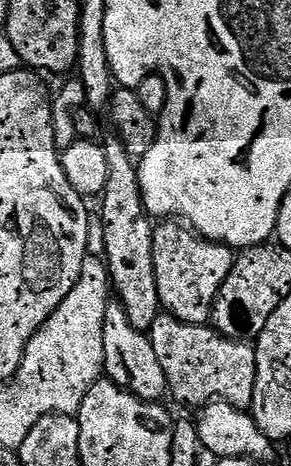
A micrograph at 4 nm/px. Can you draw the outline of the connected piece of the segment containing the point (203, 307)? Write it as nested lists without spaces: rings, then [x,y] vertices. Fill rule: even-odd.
[[[156,223],[153,234],[153,274],[157,274],[157,298],[162,311],[186,324],[207,324],[215,308],[215,299],[233,270],[235,257],[236,253],[226,244],[206,240],[182,223]]]

